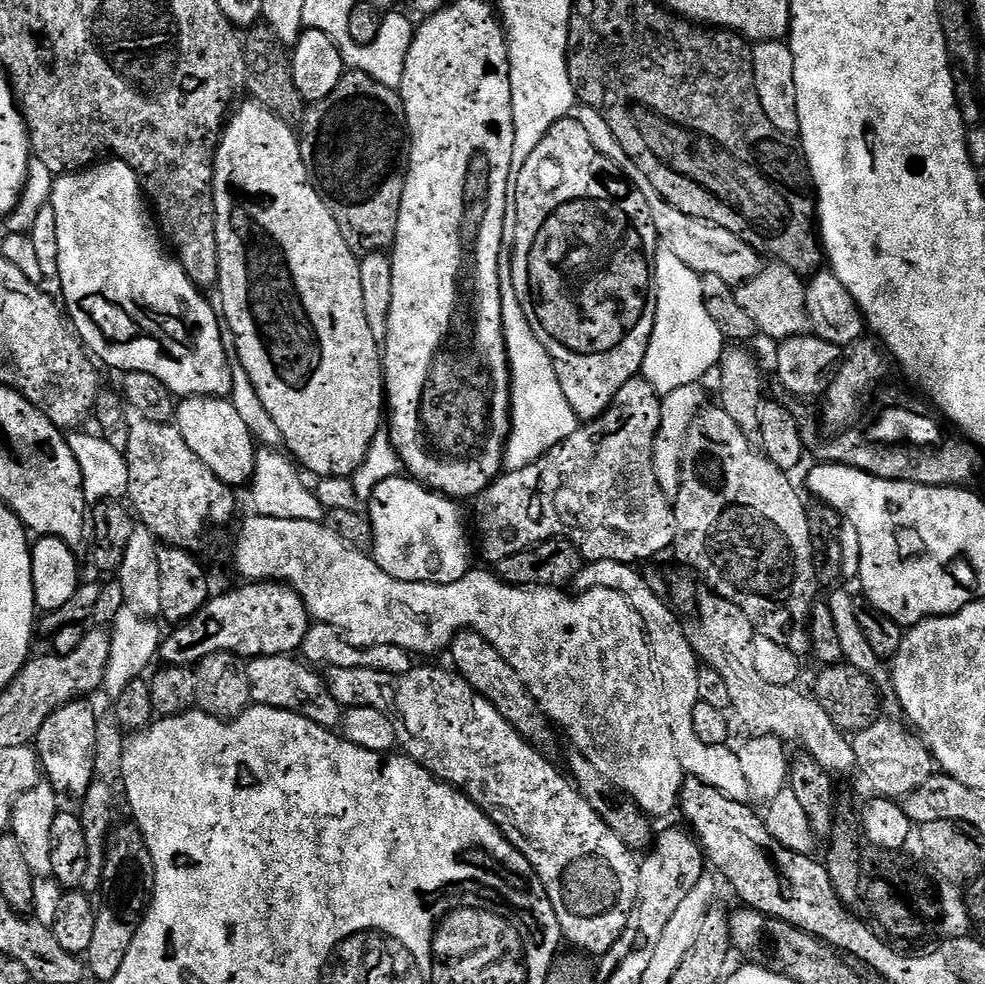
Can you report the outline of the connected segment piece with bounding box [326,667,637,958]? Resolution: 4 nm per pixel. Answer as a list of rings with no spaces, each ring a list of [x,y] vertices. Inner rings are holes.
[[[331,667],[329,673],[329,676],[326,676],[326,687],[328,687],[331,696],[335,698],[335,701],[338,702],[343,709],[347,710],[357,708],[358,706],[370,706],[371,709],[381,711],[382,714],[385,714],[393,722],[394,730],[396,731],[396,743],[409,758],[420,763],[431,776],[436,776],[452,788],[457,788],[460,792],[465,792],[466,795],[496,823],[500,833],[524,855],[526,862],[530,862],[530,866],[535,870],[537,878],[542,882],[542,886],[550,898],[550,906],[554,906],[554,914],[558,914],[558,922],[560,923],[563,939],[567,941],[567,943],[569,940],[569,942],[573,944],[573,946],[571,946],[573,949],[579,950],[584,954],[593,952],[593,957],[599,958],[610,950],[610,946],[614,946],[614,942],[618,942],[618,938],[626,926],[628,916],[632,913],[632,907],[636,901],[637,872],[612,872],[610,866],[612,866],[612,862],[624,862],[624,858],[631,858],[633,853],[622,842],[622,838],[618,838],[618,834],[614,834],[614,830],[610,830],[610,826],[606,826],[606,822],[602,822],[602,818],[598,818],[598,814],[594,814],[592,807],[580,797],[580,792],[576,789],[576,785],[572,783],[571,779],[569,779],[563,771],[560,773],[559,770],[544,757],[547,755],[545,755],[543,751],[533,748],[528,741],[523,740],[523,738],[512,729],[510,722],[506,722],[506,718],[502,718],[502,714],[498,714],[498,710],[485,696],[477,694],[455,671],[449,670],[449,672],[443,672],[440,668],[413,667],[410,668],[406,674],[394,675],[389,672],[378,671],[376,668]]]

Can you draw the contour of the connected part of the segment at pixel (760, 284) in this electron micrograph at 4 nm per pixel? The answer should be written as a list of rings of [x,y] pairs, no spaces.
[[[768,262],[761,267],[753,280],[739,285],[734,292],[738,306],[754,318],[759,335],[769,336],[772,342],[779,342],[791,336],[802,336],[809,331],[808,307],[806,306],[806,280],[790,266]]]

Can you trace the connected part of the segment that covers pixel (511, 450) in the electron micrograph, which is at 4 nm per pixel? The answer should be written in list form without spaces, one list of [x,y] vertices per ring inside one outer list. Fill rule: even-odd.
[[[511,294],[502,295],[502,322],[504,341],[508,347],[508,369],[512,371],[512,430],[508,433],[508,446],[504,450],[504,462],[509,469],[524,468],[542,458],[554,446],[558,446],[570,434],[574,434],[578,421],[554,370],[546,346],[538,342],[518,298]]]

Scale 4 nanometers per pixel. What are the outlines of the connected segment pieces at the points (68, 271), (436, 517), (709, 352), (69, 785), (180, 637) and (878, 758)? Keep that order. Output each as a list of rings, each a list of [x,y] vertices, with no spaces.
[[[106,160],[82,172],[57,176],[52,182],[50,204],[57,218],[58,284],[64,291],[62,304],[85,349],[101,365],[117,368],[117,373],[154,374],[176,398],[231,397],[232,364],[221,317],[166,247],[134,170],[121,160]]]
[[[404,474],[378,482],[366,508],[372,522],[370,552],[376,565],[402,582],[458,582],[470,570],[474,544],[468,541],[469,521],[464,521],[464,512],[456,504],[453,497],[434,492]]]
[[[657,247],[654,261],[654,303],[656,321],[646,350],[642,375],[661,396],[680,386],[699,384],[708,371],[720,363],[726,341],[718,322],[706,310],[705,281],[700,273],[690,270],[674,250]]]
[[[87,699],[71,700],[63,704],[46,722],[42,722],[42,730],[38,730],[34,741],[40,767],[47,783],[57,793],[69,792],[75,798],[83,796],[94,781],[92,771],[96,768],[96,712],[88,705]]]
[[[244,582],[233,592],[213,595],[190,619],[177,624],[160,642],[159,659],[174,667],[195,666],[202,658],[219,652],[233,652],[241,658],[286,656],[303,649],[310,627],[308,607],[287,584]]]
[[[877,718],[866,730],[851,737],[859,775],[868,779],[873,793],[884,798],[906,798],[934,775],[934,761],[927,743],[892,718]]]

